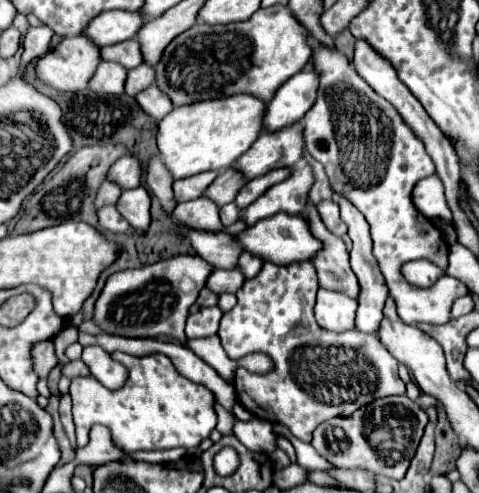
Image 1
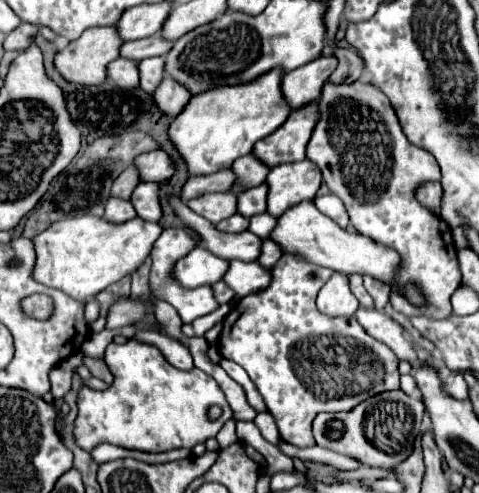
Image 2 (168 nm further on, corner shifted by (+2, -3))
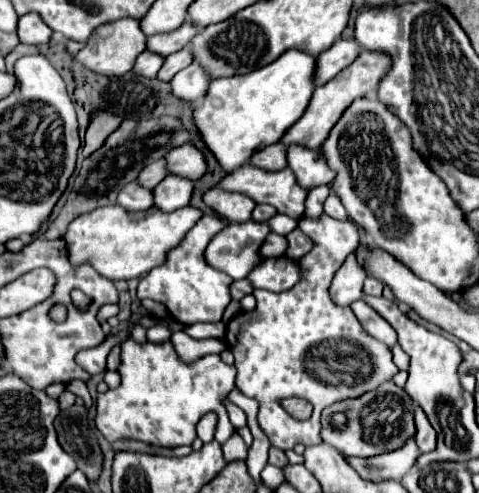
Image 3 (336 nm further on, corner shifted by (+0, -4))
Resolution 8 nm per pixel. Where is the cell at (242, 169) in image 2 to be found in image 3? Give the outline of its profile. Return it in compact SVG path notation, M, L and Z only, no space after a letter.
M283 143L269 145L261 151L257 151L249 159L249 163L255 167L263 167L267 171L279 171L279 169L287 167L287 145L283 145Z

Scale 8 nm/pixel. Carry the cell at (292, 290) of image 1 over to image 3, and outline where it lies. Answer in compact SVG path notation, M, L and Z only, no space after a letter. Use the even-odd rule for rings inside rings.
M321 213L319 217L301 219L299 229L309 235L315 243L311 253L303 257L303 283L295 285L291 291L285 293L271 293L265 289L255 289L257 307L253 311L243 311L231 323L227 325L225 341L229 349L235 355L235 367L237 367L237 381L235 387L247 395L259 401L259 427L269 437L271 445L287 451L293 449L295 443L303 443L305 447L311 443L319 443L319 415L325 407L329 407L335 401L343 401L349 397L359 397L381 383L393 379L393 375L399 371L393 363L391 351L385 343L377 341L369 333L361 329L361 323L355 319L353 311L349 307L335 305L329 295L329 285L335 275L335 271L341 267L343 259L359 247L359 229L357 225L347 221L337 221L329 217L327 213ZM285 397L303 397L313 405L313 413L305 421L293 419L279 403L279 399Z

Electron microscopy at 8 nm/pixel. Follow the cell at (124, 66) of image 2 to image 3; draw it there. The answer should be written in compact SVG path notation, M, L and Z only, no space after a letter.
M145 51L143 55L139 55L139 59L135 61L135 67L133 71L137 75L143 75L143 77L157 77L159 69L163 67L163 61L165 57L163 55L157 55L157 53L151 53L151 51Z

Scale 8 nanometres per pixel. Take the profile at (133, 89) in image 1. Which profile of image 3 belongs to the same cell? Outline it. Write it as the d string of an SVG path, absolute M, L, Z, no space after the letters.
M183 47L181 51L165 57L165 63L163 63L163 67L161 67L161 71L159 71L157 77L163 79L163 81L171 81L181 69L185 69L187 65L191 65L191 61L193 61L191 49L189 47Z

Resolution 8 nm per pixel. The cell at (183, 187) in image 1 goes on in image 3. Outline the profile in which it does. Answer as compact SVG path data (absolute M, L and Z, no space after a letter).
M243 165L237 171L229 173L219 183L219 187L227 189L227 191L241 191L241 193L249 195L255 203L269 203L279 213L289 215L293 219L303 217L303 213L305 213L305 199L307 199L307 193L309 193L307 189L303 189L297 183L297 179L295 179L295 175L293 175L293 171L289 167L285 167L281 171L265 171L265 169L259 169L259 167L253 167L253 165Z

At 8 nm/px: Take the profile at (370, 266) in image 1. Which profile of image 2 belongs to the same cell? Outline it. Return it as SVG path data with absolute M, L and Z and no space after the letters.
M363 276L365 280L365 290L371 294L373 302L375 302L375 308L377 310L383 310L385 304L389 302L389 286L377 278L369 278L369 276Z

